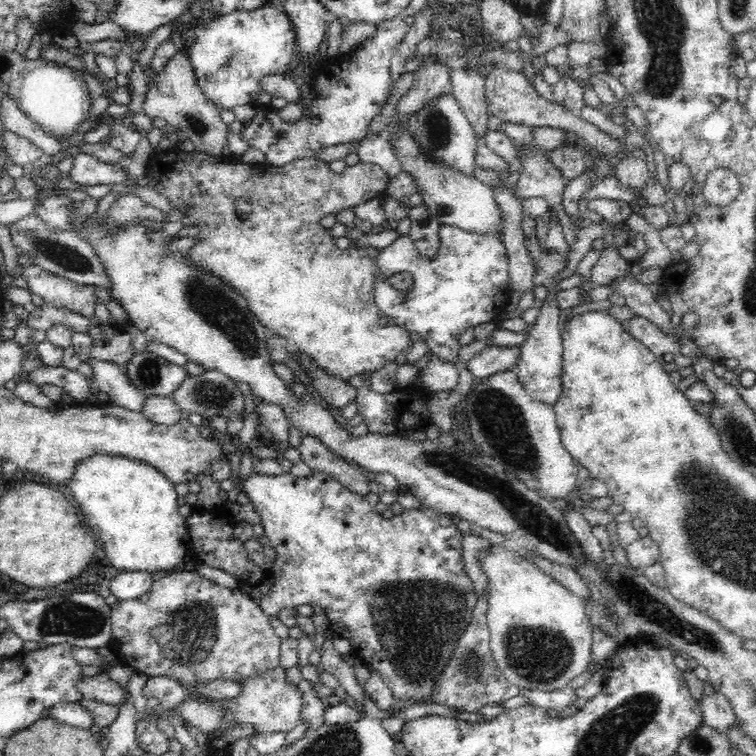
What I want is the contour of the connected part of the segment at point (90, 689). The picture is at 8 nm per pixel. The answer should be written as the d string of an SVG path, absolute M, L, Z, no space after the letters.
M100 672L92 677L80 676L80 680L76 682L76 687L84 699L116 705L117 707L131 696L128 689L114 681L108 672Z

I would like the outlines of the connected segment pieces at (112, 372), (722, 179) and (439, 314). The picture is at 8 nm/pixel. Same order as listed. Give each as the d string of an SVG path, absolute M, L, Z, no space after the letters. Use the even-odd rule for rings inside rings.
M87 353L83 354L83 358L84 361L90 359L94 370L94 384L98 390L106 392L108 404L142 413L146 396L142 390L130 383L124 369L110 361L93 360Z
M716 168L708 172L704 180L702 195L708 203L718 205L720 208L728 208L728 205L740 192L740 181L737 174L729 168Z
M442 223L440 226L440 239L441 239L441 248L439 254L434 259L428 259L420 256L418 251L416 251L416 246L410 238L410 234L401 235L397 240L394 240L390 246L384 248L376 257L376 280L374 285L374 297L376 305L382 310L382 313L385 313L388 317L391 317L395 324L402 327L404 330L410 330L410 332L418 332L422 339L425 340L428 345L429 350L438 356L440 360L447 360L452 364L458 362L458 352L460 352L460 335L470 326L478 326L479 324L484 324L484 322L492 321L492 318L496 319L498 316L498 310L502 312L511 298L512 291L510 290L510 276L509 276L509 255L507 254L505 243L502 242L501 232L494 230L494 232L470 232L458 229L458 227L447 225ZM398 273L408 273L414 280L414 284L409 288L409 291L398 291L388 284L388 278L393 277L394 274Z

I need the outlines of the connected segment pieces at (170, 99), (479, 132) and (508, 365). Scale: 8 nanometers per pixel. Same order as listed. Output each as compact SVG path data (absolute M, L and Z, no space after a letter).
M184 46L180 47L165 64L164 72L158 71L153 78L150 78L149 90L141 112L148 118L164 118L171 127L186 131L195 148L206 154L230 155L227 141L228 125L222 122L219 109L208 102L198 85Z
M454 69L452 74L452 93L461 103L462 110L474 127L474 136L480 138L488 130L488 105L484 89L485 76L472 69Z
M521 345L486 347L470 358L465 366L472 373L475 380L486 379L496 372L514 370L521 350Z

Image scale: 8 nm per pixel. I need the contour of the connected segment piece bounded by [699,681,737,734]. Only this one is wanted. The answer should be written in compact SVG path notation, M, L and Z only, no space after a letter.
M707 681L699 705L704 723L717 732L726 734L737 724L728 697L718 692L711 684L707 684Z

